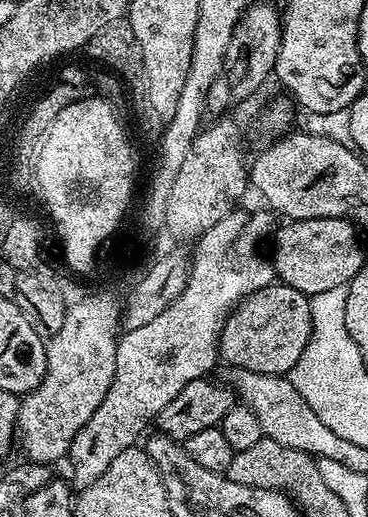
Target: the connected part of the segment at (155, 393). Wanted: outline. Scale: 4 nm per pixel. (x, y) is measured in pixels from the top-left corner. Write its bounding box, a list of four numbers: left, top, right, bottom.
[70,208,276,487]

